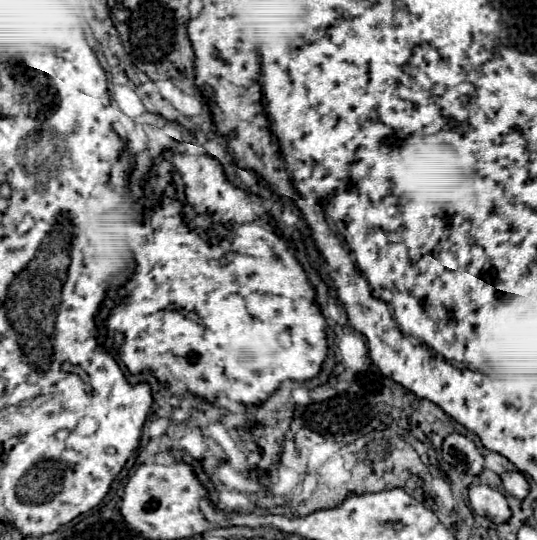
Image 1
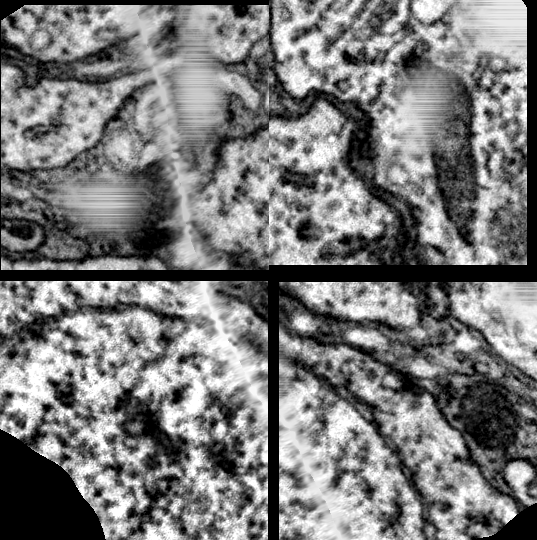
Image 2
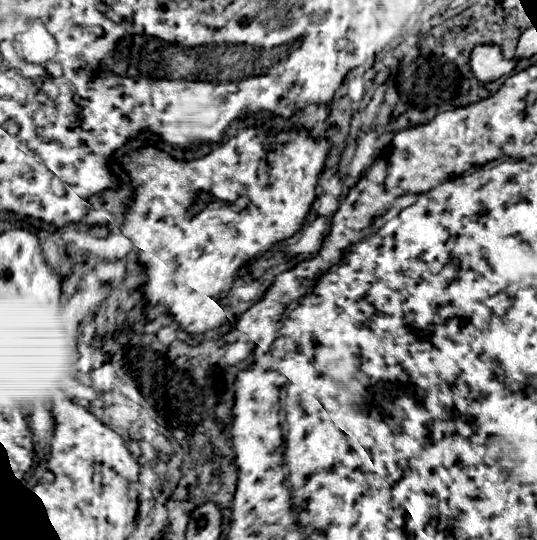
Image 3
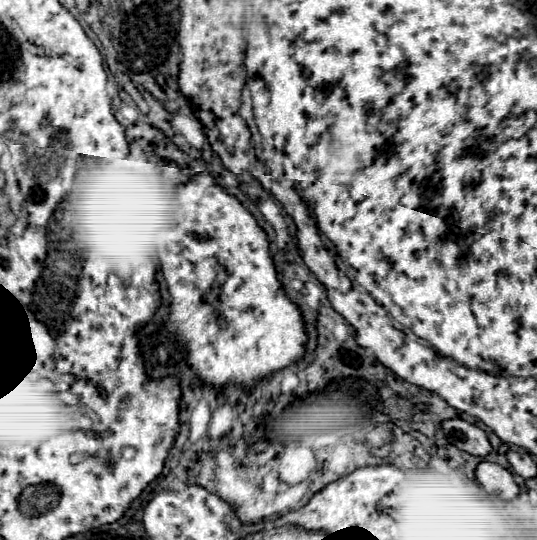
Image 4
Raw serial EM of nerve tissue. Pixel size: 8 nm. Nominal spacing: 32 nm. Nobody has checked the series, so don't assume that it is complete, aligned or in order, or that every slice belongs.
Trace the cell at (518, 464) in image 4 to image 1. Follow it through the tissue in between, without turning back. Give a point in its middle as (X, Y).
(516, 484)

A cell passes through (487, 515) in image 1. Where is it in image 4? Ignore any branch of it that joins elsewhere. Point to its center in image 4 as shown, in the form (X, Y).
(498, 482)

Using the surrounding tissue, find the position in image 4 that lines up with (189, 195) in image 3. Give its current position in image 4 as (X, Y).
(201, 315)

